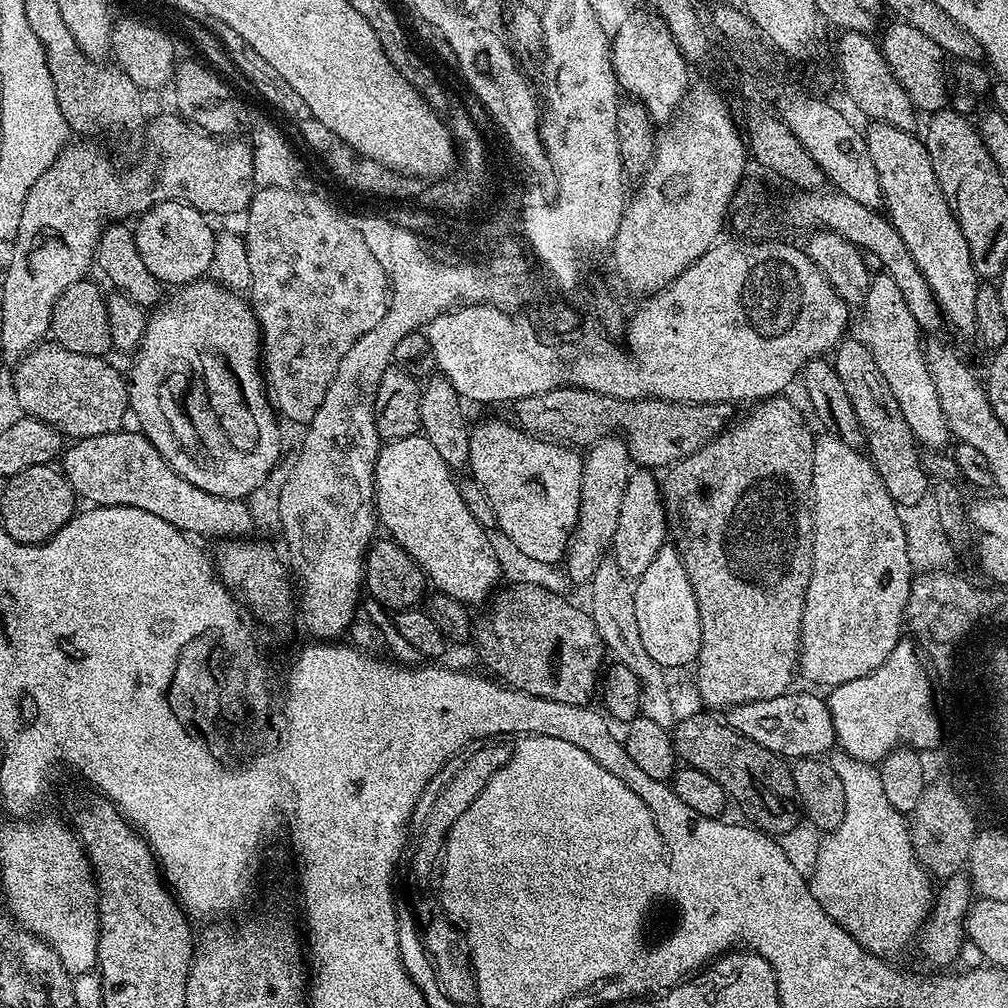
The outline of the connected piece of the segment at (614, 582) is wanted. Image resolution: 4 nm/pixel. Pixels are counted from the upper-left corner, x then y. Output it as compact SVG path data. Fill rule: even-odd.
M605 554L595 567L595 573L591 578L592 596L588 608L589 615L599 630L600 638L605 644L605 649L619 663L626 665L639 678L640 682L640 711L639 713L658 723L663 728L669 729L675 725L672 719L672 710L668 702L668 694L664 690L664 682L658 670L660 663L654 662L646 648L642 644L642 638L638 629L637 611L634 610L635 589L619 566L615 555Z

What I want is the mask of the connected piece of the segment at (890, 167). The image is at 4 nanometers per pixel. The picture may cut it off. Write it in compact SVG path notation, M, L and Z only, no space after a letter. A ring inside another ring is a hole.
M872 122L867 126L868 149L874 170L878 170L886 215L894 230L902 234L910 258L914 258L918 270L922 270L947 325L971 337L976 330L974 298L978 298L982 281L970 262L970 246L966 246L966 237L958 226L956 215L942 194L942 186L938 186L938 178L934 178L934 166L923 139L889 124Z

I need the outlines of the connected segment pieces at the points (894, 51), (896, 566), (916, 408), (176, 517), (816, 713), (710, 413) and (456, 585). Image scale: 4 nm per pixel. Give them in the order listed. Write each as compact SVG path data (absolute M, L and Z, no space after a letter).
M892 22L888 29L883 29L884 37L879 37L880 52L886 58L894 78L906 90L910 102L914 107L924 114L940 112L950 104L950 76L946 71L946 55L933 41L926 38L914 26Z
M824 434L812 445L812 573L804 599L802 610L802 622L800 623L800 655L798 668L808 680L816 684L828 684L835 686L854 682L854 678L862 678L870 674L894 650L896 643L902 638L900 624L905 623L905 608L910 594L914 571L910 564L909 555L906 554L906 535L903 534L902 523L898 520L896 503L886 494L886 486L882 486L882 478L874 470L871 460L860 448L852 448L846 442L842 442L837 436Z
M878 272L878 275L875 273L869 279L862 311L866 316L868 328L868 336L866 335L868 348L874 356L878 370L882 373L882 378L889 383L912 436L925 449L942 447L950 440L948 424L945 422L945 415L942 414L933 376L925 361L922 333L910 313L909 306L903 301L902 290L894 282L894 278L885 272Z
M121 428L116 432L77 439L64 450L60 460L61 471L81 499L86 498L87 503L97 507L144 509L147 513L170 522L180 531L194 536L200 534L222 540L244 538L251 533L249 531L254 526L254 519L244 500L222 498L194 486L174 471L162 458L161 452L141 431L135 431L130 432L128 428Z
M789 690L778 698L766 698L762 702L746 702L727 709L726 723L734 730L738 730L738 734L750 738L750 742L766 746L766 750L770 750L776 756L823 757L837 747L836 731L828 713L827 699L823 695L815 696L812 692L796 691Z
M571 386L551 388L542 394L527 396L515 401L514 408L516 408L515 423L525 432L569 446L581 446L580 444L591 446L611 432L619 434L628 447L629 456L644 470L657 470L656 468L664 470L675 464L677 460L684 460L690 454L694 454L728 427L733 419L732 410L734 410L732 404L675 404L669 400L651 398L619 400L613 396Z
M423 434L415 436L407 436L401 440L389 440L381 447L378 458L376 459L376 473L374 474L374 482L376 483L376 518L382 525L389 537L395 540L397 544L402 545L413 558L416 559L416 564L424 571L427 583L433 584L433 589L436 592L445 592L450 598L454 598L458 602L462 602L466 606L472 604L480 604L489 599L497 591L500 580L500 560L496 557L496 552L492 549L492 540L489 533L483 526L474 518L474 514L470 514L470 510L466 510L466 502L462 502L462 494L460 493L459 483L454 479L453 469L448 467L446 462L442 462L442 454L438 454L438 450L434 450L432 443L424 437Z

